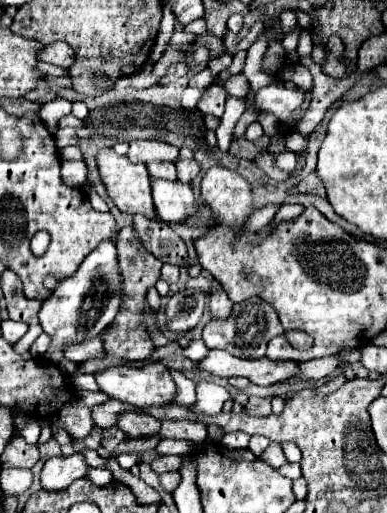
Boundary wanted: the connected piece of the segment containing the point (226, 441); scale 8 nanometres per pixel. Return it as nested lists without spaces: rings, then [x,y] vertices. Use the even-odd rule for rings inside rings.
[[[241,431],[227,433],[221,439],[221,445],[225,445],[225,447],[229,447],[230,449],[247,448],[249,439],[250,436]]]

